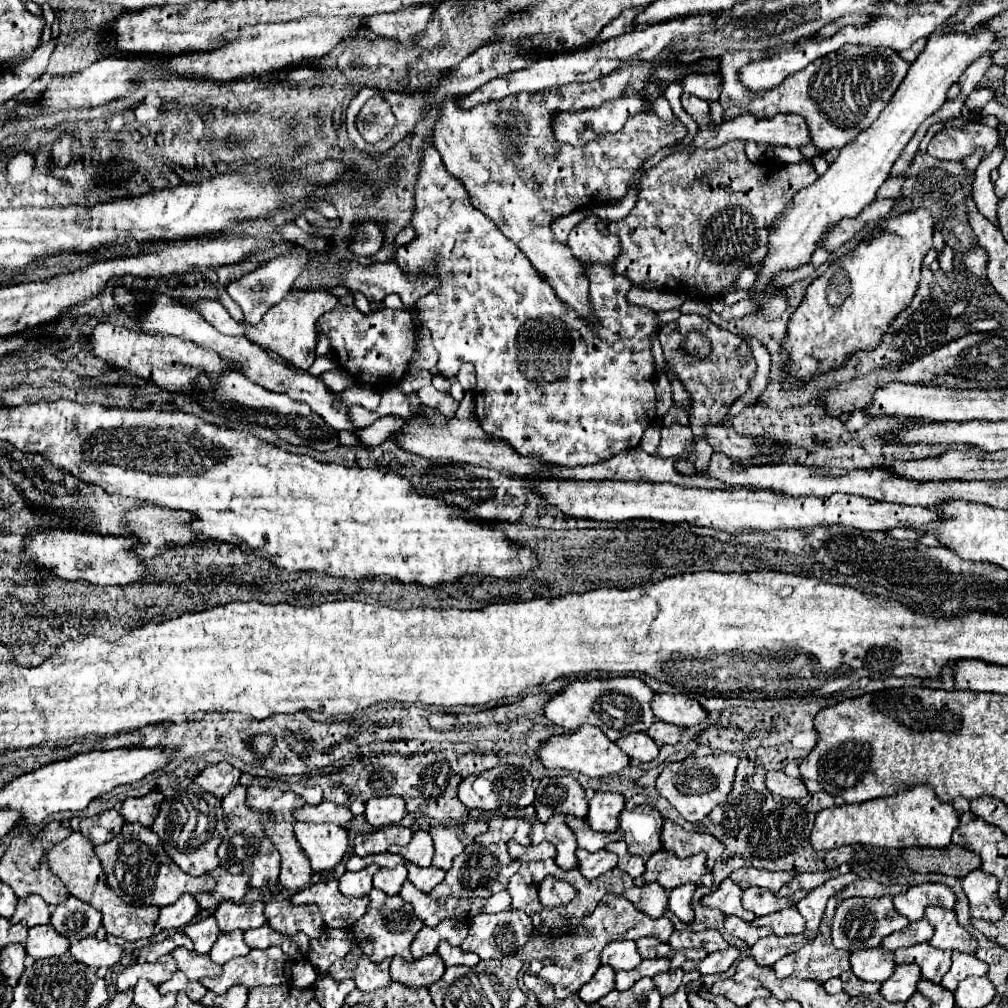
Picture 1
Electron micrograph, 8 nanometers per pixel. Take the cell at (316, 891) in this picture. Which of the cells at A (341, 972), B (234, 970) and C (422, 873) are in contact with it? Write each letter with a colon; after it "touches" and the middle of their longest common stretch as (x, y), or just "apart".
A: apart
B: apart
C: apart

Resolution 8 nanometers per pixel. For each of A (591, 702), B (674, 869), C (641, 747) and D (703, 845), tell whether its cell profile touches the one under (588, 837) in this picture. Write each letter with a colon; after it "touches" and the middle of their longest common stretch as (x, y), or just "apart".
A: apart
B: apart
C: apart
D: apart

